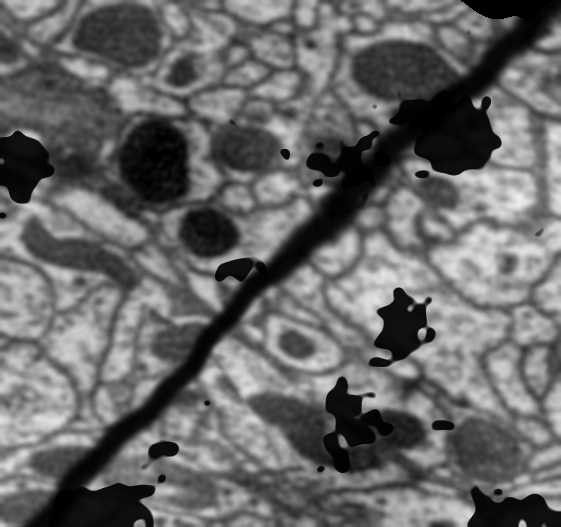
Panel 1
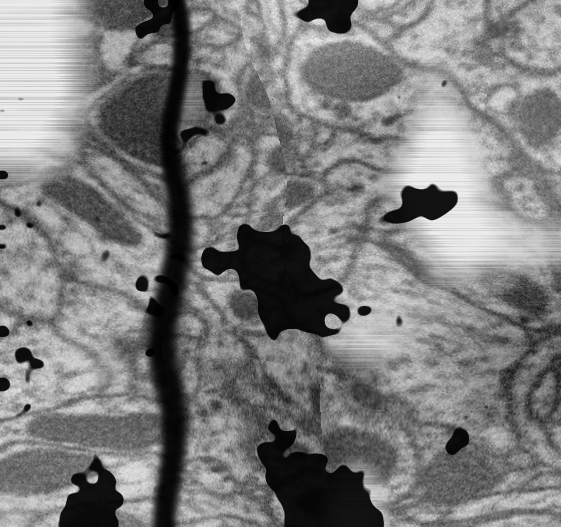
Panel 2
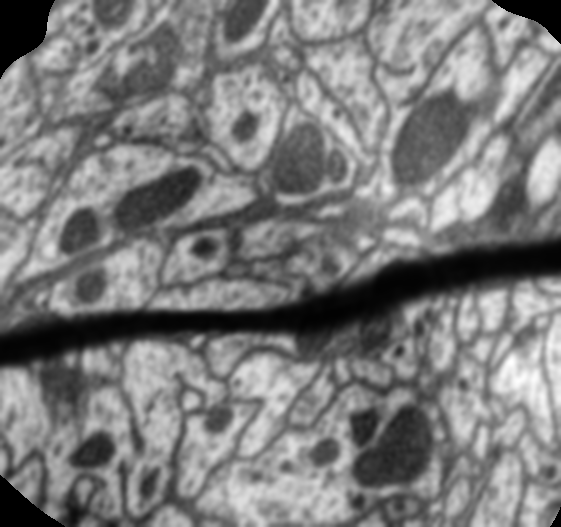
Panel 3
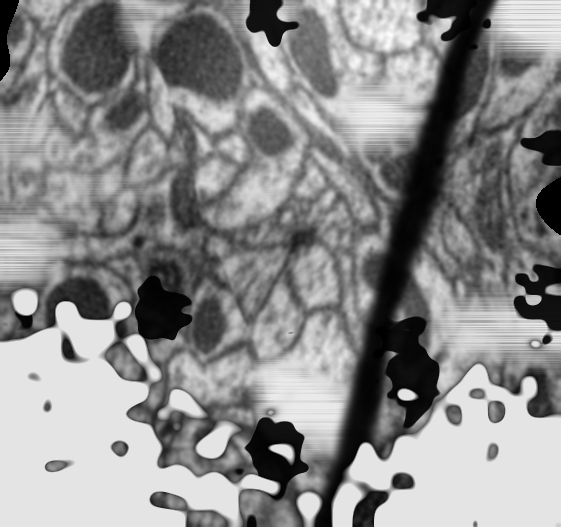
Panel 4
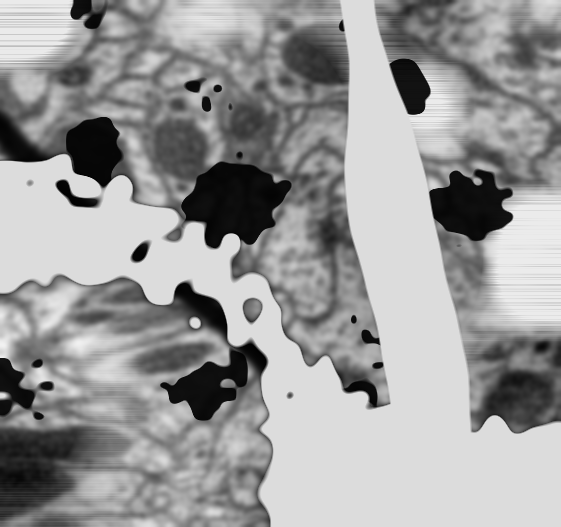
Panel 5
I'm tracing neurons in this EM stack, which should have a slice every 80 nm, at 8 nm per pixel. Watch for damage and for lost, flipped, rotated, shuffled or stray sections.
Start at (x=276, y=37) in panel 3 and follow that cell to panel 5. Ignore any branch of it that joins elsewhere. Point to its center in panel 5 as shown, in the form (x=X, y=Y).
(x=0, y=334)

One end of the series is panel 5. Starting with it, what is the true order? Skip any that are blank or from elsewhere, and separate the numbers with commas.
5, 2, 4, 1, 3

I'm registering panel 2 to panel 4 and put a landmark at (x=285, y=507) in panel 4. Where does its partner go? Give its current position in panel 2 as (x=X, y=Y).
(x=485, y=299)

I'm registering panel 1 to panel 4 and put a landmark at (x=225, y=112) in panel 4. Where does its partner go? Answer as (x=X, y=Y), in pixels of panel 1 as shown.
(x=203, y=195)

